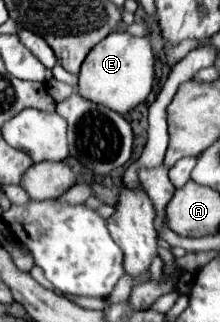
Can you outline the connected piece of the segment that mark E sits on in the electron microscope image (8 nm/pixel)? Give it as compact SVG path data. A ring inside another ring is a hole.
M112 31L84 59L80 69L78 93L92 103L100 103L124 115L148 97L148 93L152 91L152 79L154 79L154 53L150 43L144 37L134 37L126 31Z

